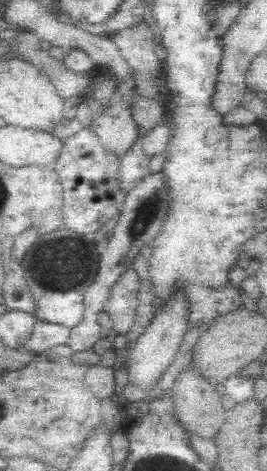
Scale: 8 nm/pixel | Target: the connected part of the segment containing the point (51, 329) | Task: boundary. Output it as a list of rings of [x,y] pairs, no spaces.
[[[35,321],[32,334],[28,336],[28,340],[21,345],[21,350],[39,353],[50,350],[59,344],[67,344],[70,331],[66,327],[60,325]]]

